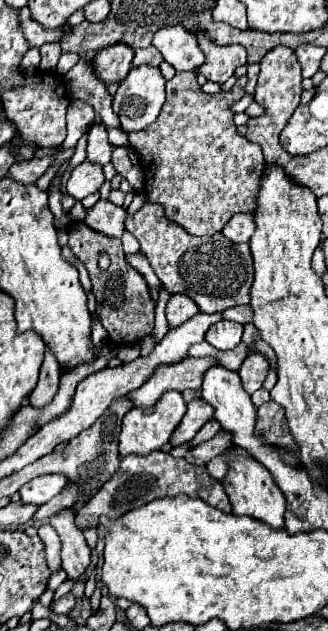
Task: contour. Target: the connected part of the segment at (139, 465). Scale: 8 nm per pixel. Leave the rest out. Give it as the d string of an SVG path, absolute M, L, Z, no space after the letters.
M154 452L154 454L148 454L146 458L124 456L120 462L118 474L114 474L114 478L110 478L102 486L102 490L98 490L98 494L94 494L94 498L90 498L90 502L84 506L84 510L76 516L76 524L78 524L78 528L86 528L86 526L96 528L100 514L116 518L128 510L140 508L142 504L148 504L156 498L180 496L180 494L186 494L190 498L200 498L222 512L232 510L230 498L226 496L222 482L214 480L208 474L206 466L194 466L194 464L186 462L186 458L174 458L166 452Z

